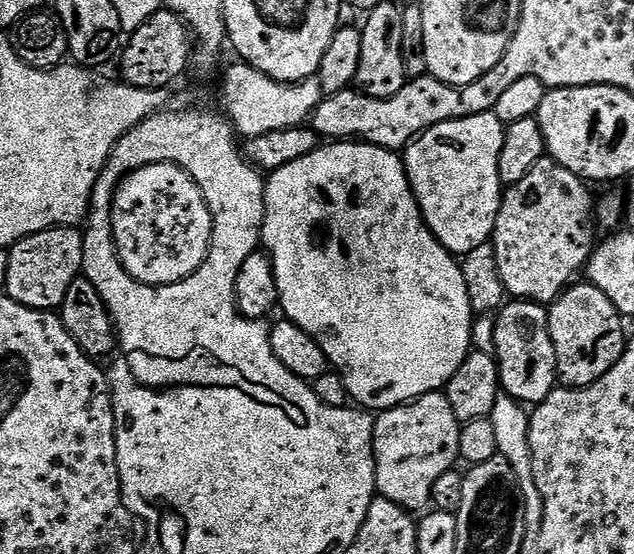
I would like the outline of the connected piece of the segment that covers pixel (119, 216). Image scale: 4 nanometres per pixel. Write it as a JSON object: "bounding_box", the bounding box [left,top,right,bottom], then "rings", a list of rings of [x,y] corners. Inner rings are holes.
{"bounding_box":[91,160,209,290],"rings":[[[162,160],[161,164],[143,164],[116,179],[119,188],[119,196],[111,194],[109,180],[98,181],[93,187],[91,201],[97,206],[97,214],[105,214],[105,230],[109,230],[109,242],[113,242],[113,252],[119,260],[125,260],[129,266],[129,272],[135,280],[139,280],[139,286],[161,286],[163,290],[174,288],[185,282],[190,282],[195,276],[194,263],[189,263],[189,250],[185,247],[185,238],[181,233],[188,226],[198,226],[202,231],[209,232],[209,216],[207,208],[203,206],[203,188],[195,184],[195,178],[191,178],[185,168],[179,168],[171,160]],[[152,254],[162,254],[165,259],[153,258],[150,262],[144,262],[141,257],[149,258]]]}

